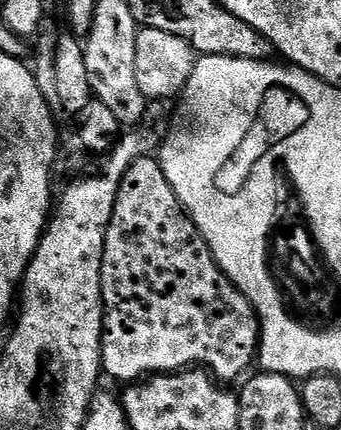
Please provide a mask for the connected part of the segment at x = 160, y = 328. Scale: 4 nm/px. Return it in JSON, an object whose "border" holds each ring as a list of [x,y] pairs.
{"border":[[[142,155],[127,167],[123,175],[123,183],[119,183],[119,195],[115,199],[115,207],[111,211],[109,226],[105,229],[105,250],[101,260],[101,294],[105,304],[105,330],[101,340],[101,367],[106,378],[114,377],[117,381],[129,381],[125,383],[141,383],[154,375],[172,375],[182,371],[192,370],[194,367],[207,367],[218,382],[229,383],[236,377],[244,378],[252,365],[255,365],[255,358],[259,353],[261,343],[261,320],[253,309],[252,303],[231,283],[227,274],[217,266],[213,258],[213,252],[207,247],[203,235],[195,227],[195,223],[189,218],[185,208],[179,203],[171,183],[167,183],[167,175],[163,171],[160,160],[156,156],[148,157]]]}

